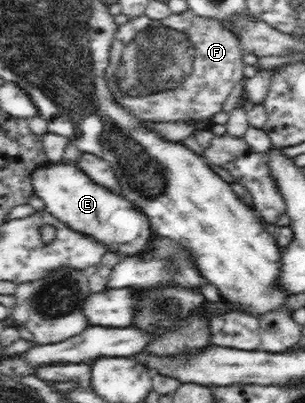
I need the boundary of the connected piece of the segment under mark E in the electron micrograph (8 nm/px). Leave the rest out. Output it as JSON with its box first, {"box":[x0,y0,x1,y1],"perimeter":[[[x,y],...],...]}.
{"box":[29,162,152,256],"perimeter":[[[74,162],[47,163],[35,168],[29,177],[34,194],[43,200],[49,213],[67,227],[99,240],[105,245],[105,250],[117,251],[125,256],[152,251],[149,244],[152,230],[147,216],[125,197],[95,183],[79,165]]]}

